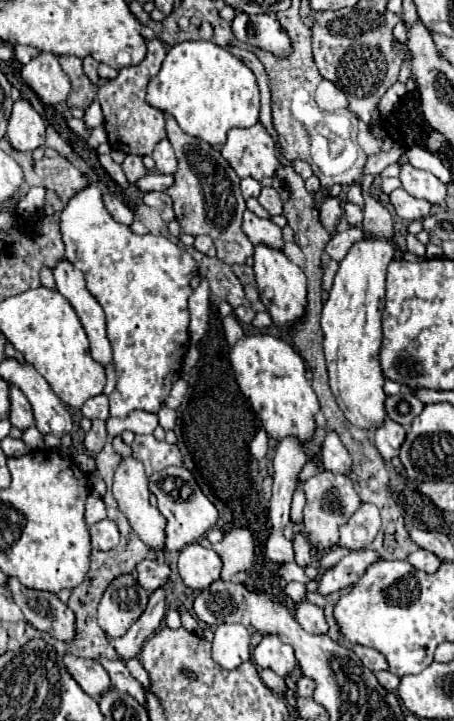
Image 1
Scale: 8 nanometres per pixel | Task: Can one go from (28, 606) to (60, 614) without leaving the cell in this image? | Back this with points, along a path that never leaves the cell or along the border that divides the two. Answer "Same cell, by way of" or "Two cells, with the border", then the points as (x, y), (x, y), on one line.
Same cell, by way of (44, 608)

